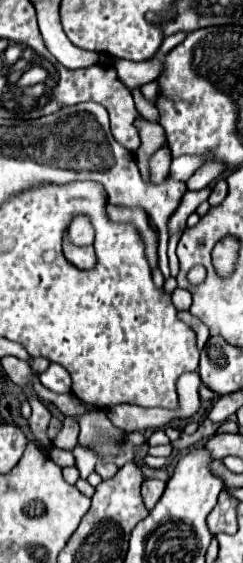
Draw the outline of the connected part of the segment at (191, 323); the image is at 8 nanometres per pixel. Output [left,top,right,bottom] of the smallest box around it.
[178,311,208,349]

